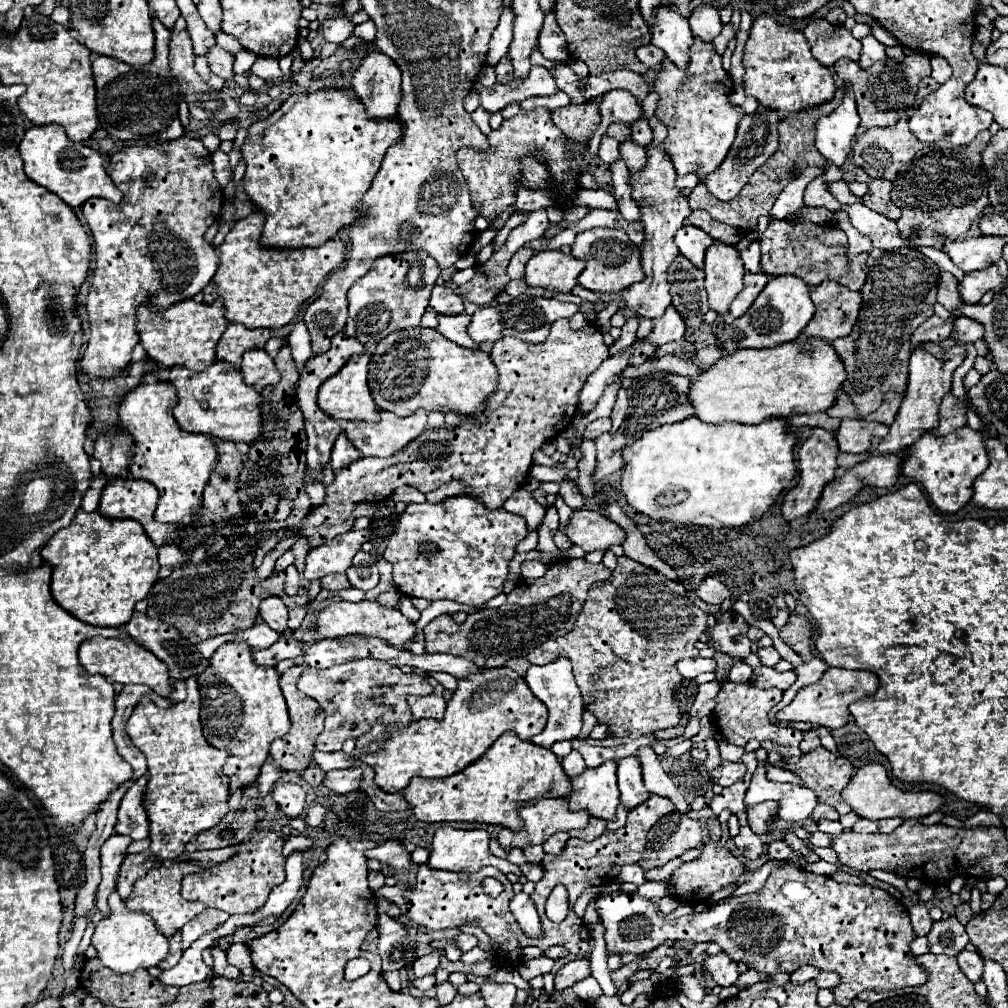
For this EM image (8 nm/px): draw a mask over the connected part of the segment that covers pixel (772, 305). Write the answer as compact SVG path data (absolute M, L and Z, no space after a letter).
M774 276L758 294L758 300L754 300L746 316L734 318L730 324L718 324L714 328L716 344L724 354L732 354L738 348L772 348L776 344L792 342L812 316L814 304L810 300L810 286L796 276Z

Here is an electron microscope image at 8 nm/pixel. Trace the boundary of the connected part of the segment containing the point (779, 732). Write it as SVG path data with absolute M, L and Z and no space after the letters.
M732 682L722 684L722 690L716 698L716 708L714 708L714 718L718 724L720 736L738 746L744 746L750 738L756 738L760 742L774 740L782 746L798 746L802 740L802 732L798 732L794 728L780 728L780 726L772 724L772 720L770 720L772 710L780 700L782 700L782 692L776 688L758 690L758 688L750 686L748 682L746 684L732 684Z

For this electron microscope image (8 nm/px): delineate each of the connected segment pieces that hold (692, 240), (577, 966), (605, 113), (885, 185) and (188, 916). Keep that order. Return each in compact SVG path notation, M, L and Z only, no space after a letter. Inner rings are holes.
M684 226L684 228L680 228L676 232L674 240L676 240L682 256L686 256L698 268L704 266L704 252L714 242L706 232L702 232L696 226Z
M578 958L578 960L572 960L568 962L562 970L556 972L554 976L554 986L556 986L556 992L562 992L564 988L570 988L574 986L576 982L584 980L590 976L590 958Z
M612 90L604 94L600 104L601 122L591 138L588 150L592 156L598 157L599 144L602 136L612 122L632 124L644 116L642 104L626 90Z
M884 178L872 180L870 186L868 186L866 196L862 198L862 204L872 208L878 214L890 218L890 220L898 220L902 216L902 212L900 212L900 208L896 208L896 204L892 204L890 190L892 190L890 180L884 180Z
M178 862L178 864L172 864L172 866L160 866L160 868L148 870L148 874L144 878L136 880L134 892L132 892L130 900L126 902L128 908L130 910L142 910L142 912L150 914L156 922L156 928L170 938L172 932L178 932L188 920L192 920L196 914L206 910L204 904L188 902L180 896L180 882L186 874L192 874L192 872L200 872L200 868L194 866L192 862Z

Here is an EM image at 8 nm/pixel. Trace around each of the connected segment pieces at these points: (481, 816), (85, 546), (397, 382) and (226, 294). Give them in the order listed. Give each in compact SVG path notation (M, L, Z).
M514 732L502 734L490 750L478 760L478 764L470 764L462 772L450 778L416 778L404 790L404 798L414 810L416 818L422 822L484 822L498 824L510 830L522 830L522 818L518 816L518 808L538 798L568 798L570 796L570 778L566 776L560 758L542 746L532 742L522 742Z
M78 510L72 524L56 532L42 548L42 558L52 566L52 598L78 620L92 626L118 628L130 622L136 602L144 600L158 580L158 548L148 540L142 526L134 520L112 520L100 512Z
M406 328L380 340L370 356L368 386L380 410L410 416L416 410L478 416L498 386L498 370L482 350L466 350L432 328Z
M252 212L250 216L238 220L234 228L226 234L220 252L220 266L202 290L204 302L214 302L214 298L224 300L226 320L234 324L244 324L246 328L282 328L296 318L298 308L316 294L318 284L346 260L344 242L330 240L318 248L298 248L298 250L274 250L260 246L260 232L264 226L262 212Z

